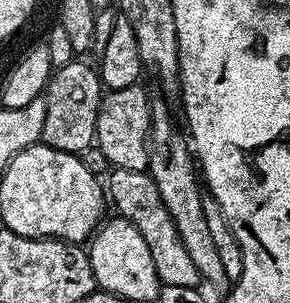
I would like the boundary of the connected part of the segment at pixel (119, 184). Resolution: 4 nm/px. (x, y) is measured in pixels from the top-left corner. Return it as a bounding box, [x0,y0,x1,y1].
[107,168,199,287]

